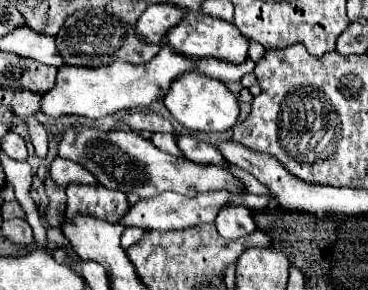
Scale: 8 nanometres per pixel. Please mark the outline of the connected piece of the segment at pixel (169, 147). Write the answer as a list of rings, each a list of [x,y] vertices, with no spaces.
[[[152,134],[150,142],[154,142],[154,146],[160,148],[160,150],[164,150],[164,152],[182,156],[180,150],[178,150],[178,146],[176,146],[176,136],[174,134]]]

